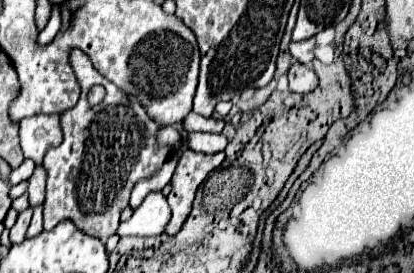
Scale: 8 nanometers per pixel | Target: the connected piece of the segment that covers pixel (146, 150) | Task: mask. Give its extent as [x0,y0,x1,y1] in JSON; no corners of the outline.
[43,49,171,239]

